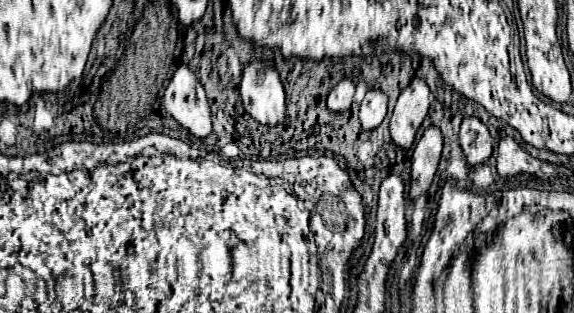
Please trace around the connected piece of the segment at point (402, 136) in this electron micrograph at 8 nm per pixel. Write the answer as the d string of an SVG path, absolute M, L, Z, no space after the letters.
M413 78L409 86L401 90L389 124L391 138L399 148L411 148L415 134L429 112L429 104L429 86L421 78Z

